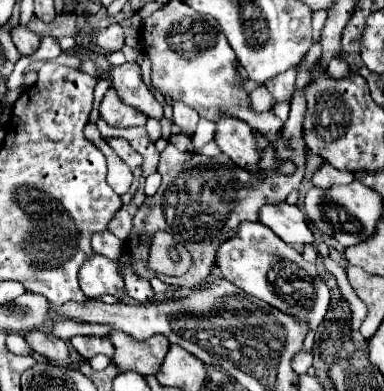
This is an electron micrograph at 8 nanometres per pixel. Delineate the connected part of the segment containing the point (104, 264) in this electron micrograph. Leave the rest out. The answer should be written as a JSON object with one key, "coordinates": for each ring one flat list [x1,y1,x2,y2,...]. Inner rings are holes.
{"coordinates":[[93,255,93,259,85,261,79,271,79,285,87,297,123,297,123,279,117,273,117,263,103,255]]}

